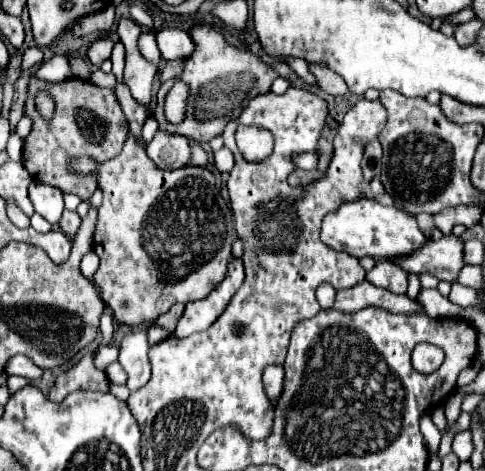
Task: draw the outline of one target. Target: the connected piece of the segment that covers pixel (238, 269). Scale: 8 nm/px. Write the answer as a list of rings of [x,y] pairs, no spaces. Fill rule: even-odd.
[[[233,258],[229,262],[229,270],[227,270],[225,280],[207,298],[197,300],[197,302],[189,302],[185,306],[185,312],[179,318],[177,328],[175,328],[175,336],[177,338],[187,338],[195,332],[207,330],[223,314],[223,310],[227,308],[227,304],[235,296],[237,288],[241,286],[243,278],[245,278],[243,260]]]

